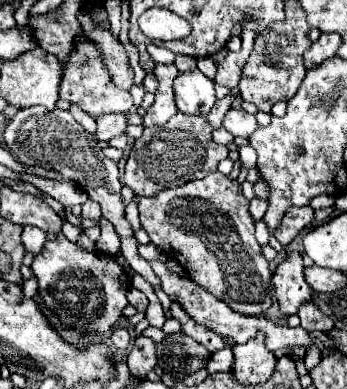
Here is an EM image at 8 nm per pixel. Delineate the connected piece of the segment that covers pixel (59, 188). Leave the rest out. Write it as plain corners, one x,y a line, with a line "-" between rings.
21,174
21,178
31,182
35,188
47,192
51,198
59,200
65,208
75,206
75,204
85,204
89,198
83,190
79,190
77,184
71,184
71,182
53,182
53,180
33,176
33,174

